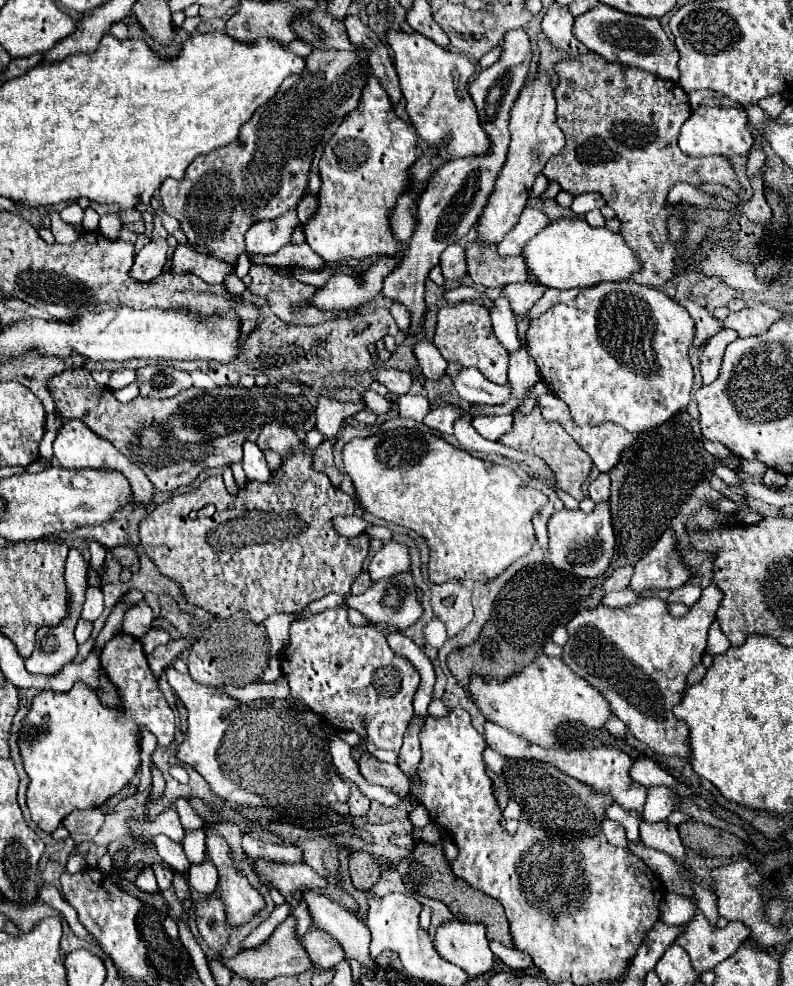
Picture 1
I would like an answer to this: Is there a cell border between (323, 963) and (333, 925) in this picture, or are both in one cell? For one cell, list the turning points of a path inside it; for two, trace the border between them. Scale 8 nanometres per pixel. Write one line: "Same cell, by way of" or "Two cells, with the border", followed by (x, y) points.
Two cells, with the border (315, 928), (321, 929), (321, 932), (328, 933), (329, 936), (333, 937), (333, 940), (340, 943), (345, 951), (346, 962)

